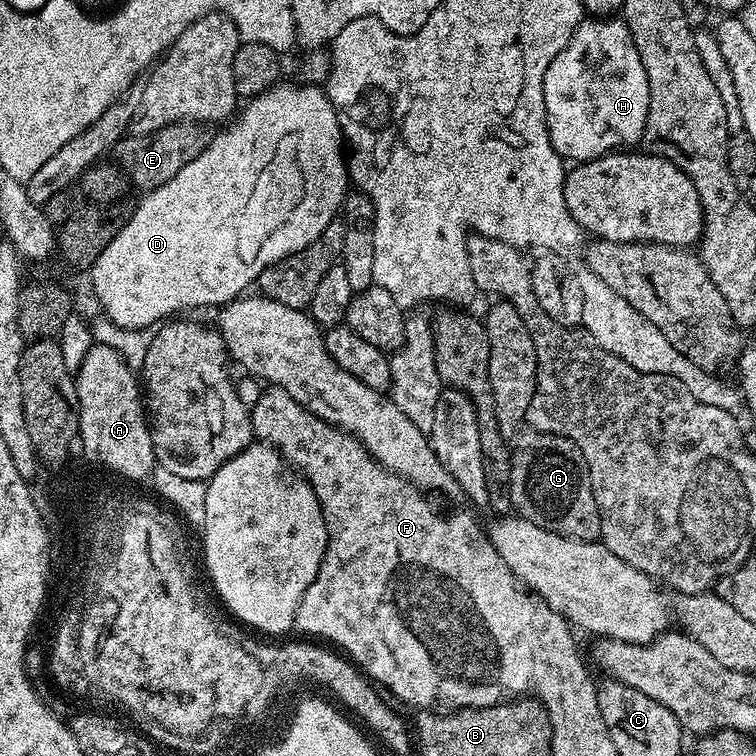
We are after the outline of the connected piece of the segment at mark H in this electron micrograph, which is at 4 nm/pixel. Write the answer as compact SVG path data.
M584 18L574 30L572 40L550 62L544 79L546 126L550 142L559 156L568 162L597 160L609 152L627 149L641 143L646 114L650 106L650 82L638 58L638 46L620 18Z

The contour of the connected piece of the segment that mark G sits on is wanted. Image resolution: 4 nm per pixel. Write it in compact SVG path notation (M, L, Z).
M537 428L521 430L510 444L510 463L508 466L507 499L512 499L515 515L534 522L546 530L571 540L600 540L600 515L590 482L588 464L582 458L582 450L567 436L555 436L540 432Z

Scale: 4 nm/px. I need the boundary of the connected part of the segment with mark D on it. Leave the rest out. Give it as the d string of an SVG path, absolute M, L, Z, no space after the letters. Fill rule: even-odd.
M277 82L273 88L268 88L262 94L251 97L248 104L239 109L238 115L227 125L225 132L216 132L212 140L194 158L194 162L182 166L166 186L158 186L154 191L143 197L140 205L135 205L132 217L118 230L118 234L98 254L95 264L90 269L92 275L92 288L96 291L96 300L101 304L103 315L114 321L120 327L126 328L151 328L175 317L184 314L187 308L212 308L231 304L233 300L243 297L255 285L256 279L274 262L286 258L290 254L298 254L310 242L314 242L330 226L330 222L337 219L340 207L344 204L344 195L350 189L350 168L346 163L346 144L342 139L338 114L334 106L328 101L327 91L323 87L313 86L308 82L300 84L284 84Z

